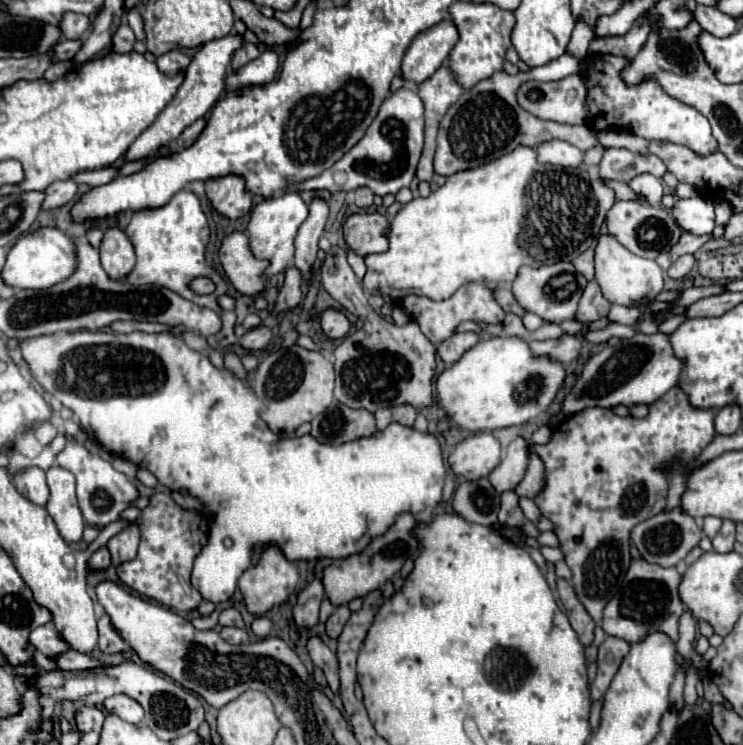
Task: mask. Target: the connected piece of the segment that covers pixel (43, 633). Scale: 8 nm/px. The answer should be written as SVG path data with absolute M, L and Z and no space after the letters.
M48 623L48 625L42 625L42 627L34 629L32 635L30 635L30 641L32 641L32 645L34 645L40 653L48 655L50 659L60 657L62 653L66 653L66 651L70 649L68 641L56 631L54 623Z

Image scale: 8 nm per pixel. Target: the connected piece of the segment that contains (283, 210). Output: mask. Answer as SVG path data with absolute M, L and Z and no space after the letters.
M290 191L280 197L264 199L258 203L250 213L248 235L250 235L250 249L258 259L268 259L270 267L266 269L266 277L272 277L292 265L294 259L294 237L302 221L308 217L308 205L302 201L300 193Z

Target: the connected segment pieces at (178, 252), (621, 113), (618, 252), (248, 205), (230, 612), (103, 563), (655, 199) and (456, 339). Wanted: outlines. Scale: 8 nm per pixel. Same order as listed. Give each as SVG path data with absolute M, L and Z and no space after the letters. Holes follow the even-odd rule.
M178 191L166 205L156 209L142 209L132 215L129 224L125 229L129 239L134 243L136 249L136 265L132 273L124 281L128 281L134 287L138 285L156 285L172 289L184 299L190 299L192 303L200 307L208 307L214 313L222 315L222 307L218 305L218 297L228 291L226 281L222 275L206 265L206 245L210 241L210 225L208 217L202 211L200 199L192 191ZM204 275L210 277L216 283L216 291L212 295L196 295L188 289L188 281Z
M590 55L586 59L592 65L590 73L582 75L584 83L588 85L588 127L598 131L634 133L654 141L680 143L690 147L698 155L708 155L718 149L716 139L710 133L708 119L696 113L696 109L668 97L654 81L644 81L638 87L626 87L620 79L620 71L624 69L624 65L628 65L624 57Z
M602 235L596 245L596 281L610 303L636 305L656 299L656 295L664 289L664 271L656 265L656 261L630 253L612 235Z
M240 175L208 179L204 185L212 207L224 217L238 219L252 209L252 195Z
M228 607L228 609L224 609L222 613L220 613L220 619L218 619L218 623L222 625L222 627L246 627L244 625L244 619L242 619L242 615L234 609L234 607Z
M106 547L98 549L98 551L90 557L90 561L88 561L90 571L104 571L108 565L110 565L110 553L108 553Z
M648 173L634 177L630 183L630 189L644 199L648 205L652 207L660 207L660 199L662 199L662 181L658 177L652 177Z
M454 333L452 337L448 337L446 341L442 341L438 345L438 357L446 363L452 365L456 363L470 347L474 347L480 341L480 337L476 333Z

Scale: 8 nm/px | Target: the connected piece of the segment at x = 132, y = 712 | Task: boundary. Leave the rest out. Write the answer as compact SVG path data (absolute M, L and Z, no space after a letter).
M114 695L114 697L108 697L104 701L104 709L108 713L114 713L118 715L122 721L126 723L140 723L142 717L144 717L144 711L140 707L140 703L136 703L134 699L130 699L128 695Z

